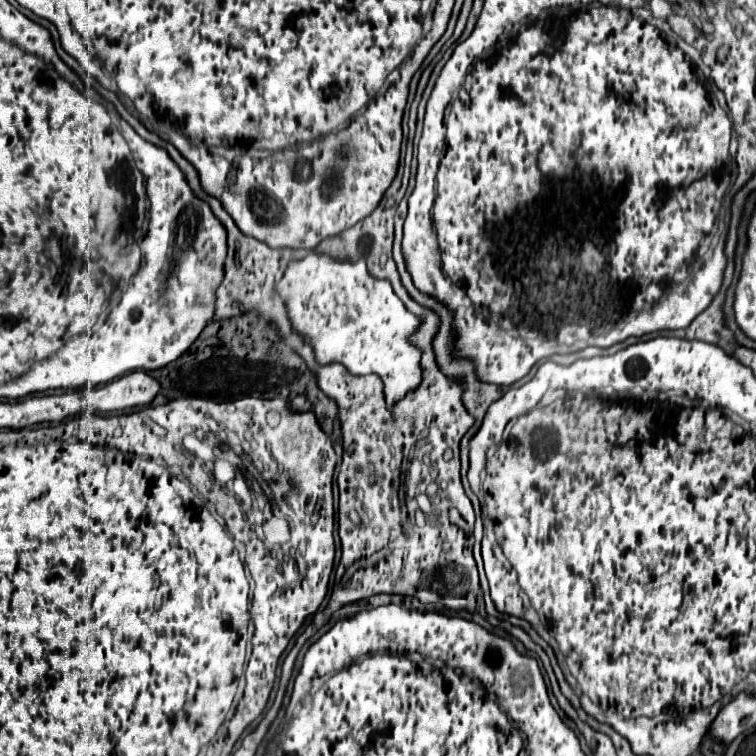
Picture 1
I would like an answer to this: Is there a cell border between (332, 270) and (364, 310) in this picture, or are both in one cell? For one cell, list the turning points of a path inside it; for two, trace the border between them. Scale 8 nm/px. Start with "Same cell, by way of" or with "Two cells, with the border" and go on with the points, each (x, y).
Same cell, by way of (361, 302)

